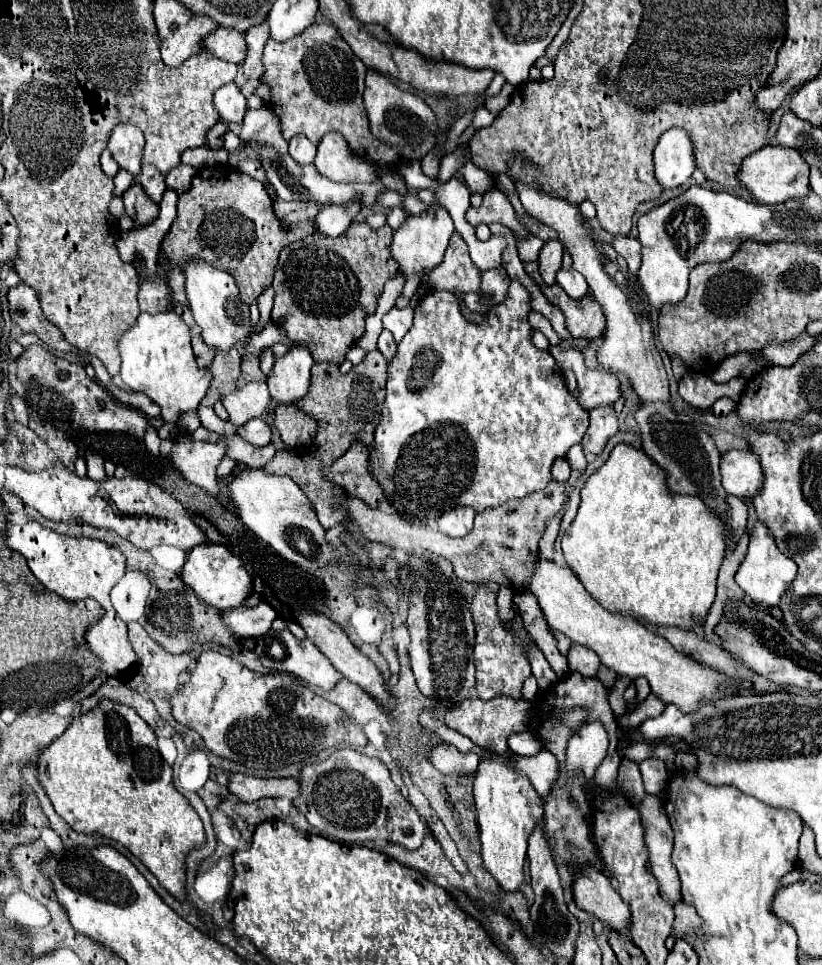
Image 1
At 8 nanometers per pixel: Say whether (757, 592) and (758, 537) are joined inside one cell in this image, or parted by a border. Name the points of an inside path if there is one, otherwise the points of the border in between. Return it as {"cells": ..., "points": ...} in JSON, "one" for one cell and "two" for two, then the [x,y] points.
{"cells":"one","points":[[764,565]]}

